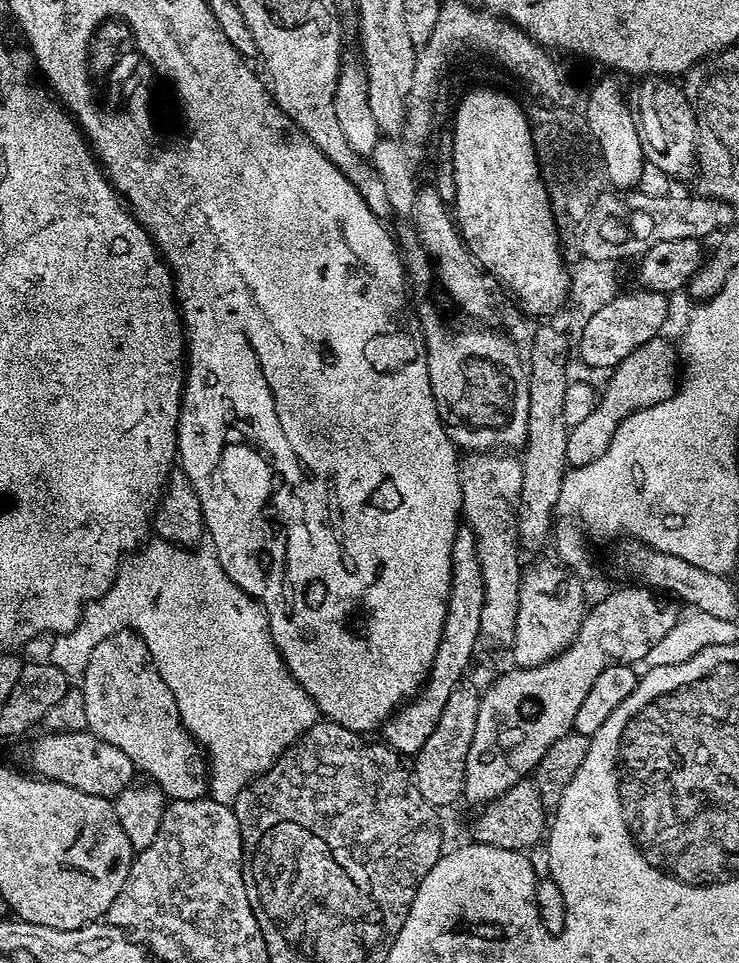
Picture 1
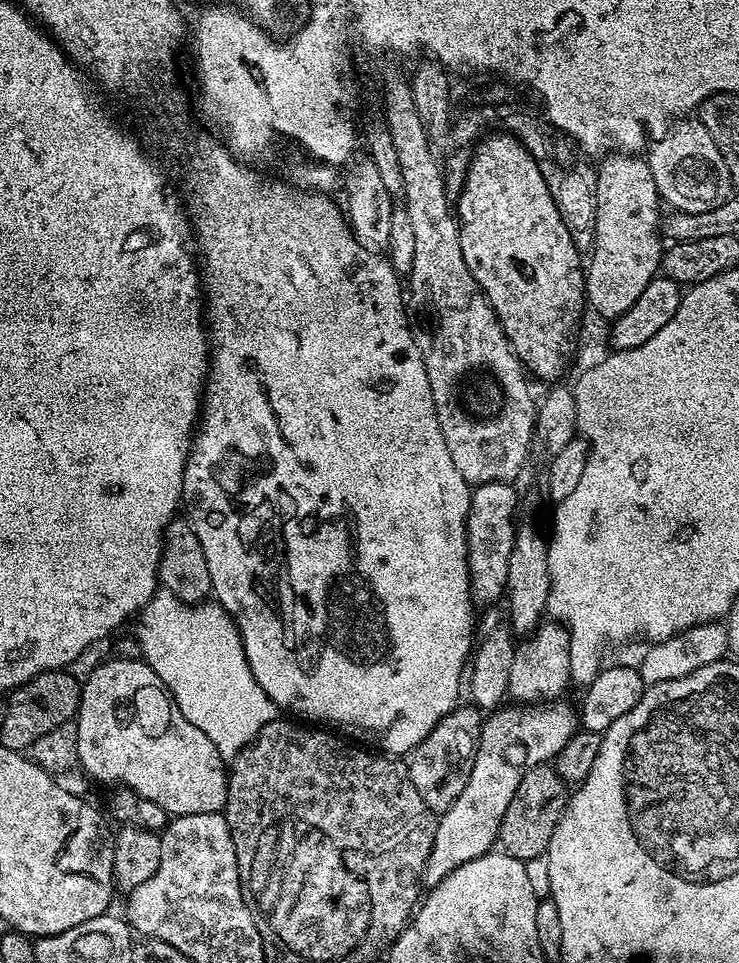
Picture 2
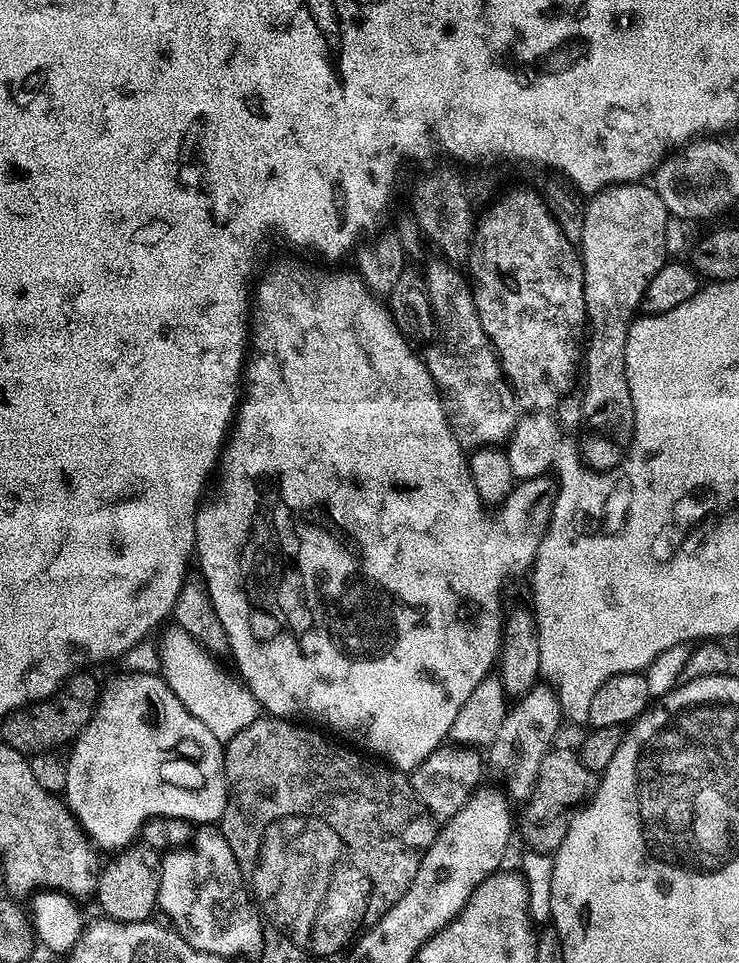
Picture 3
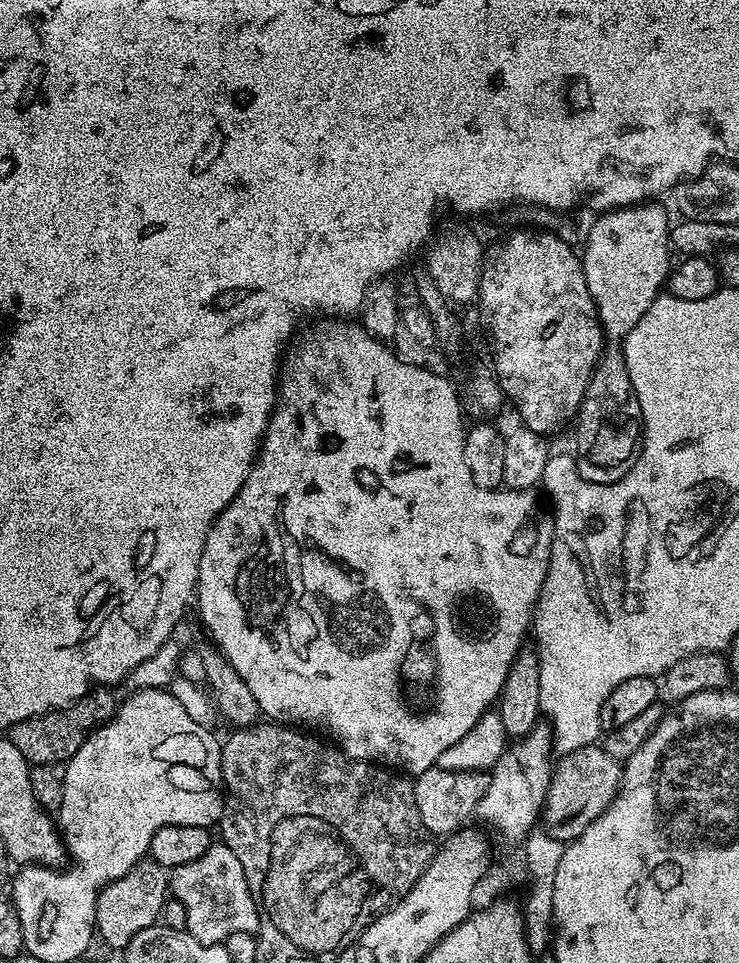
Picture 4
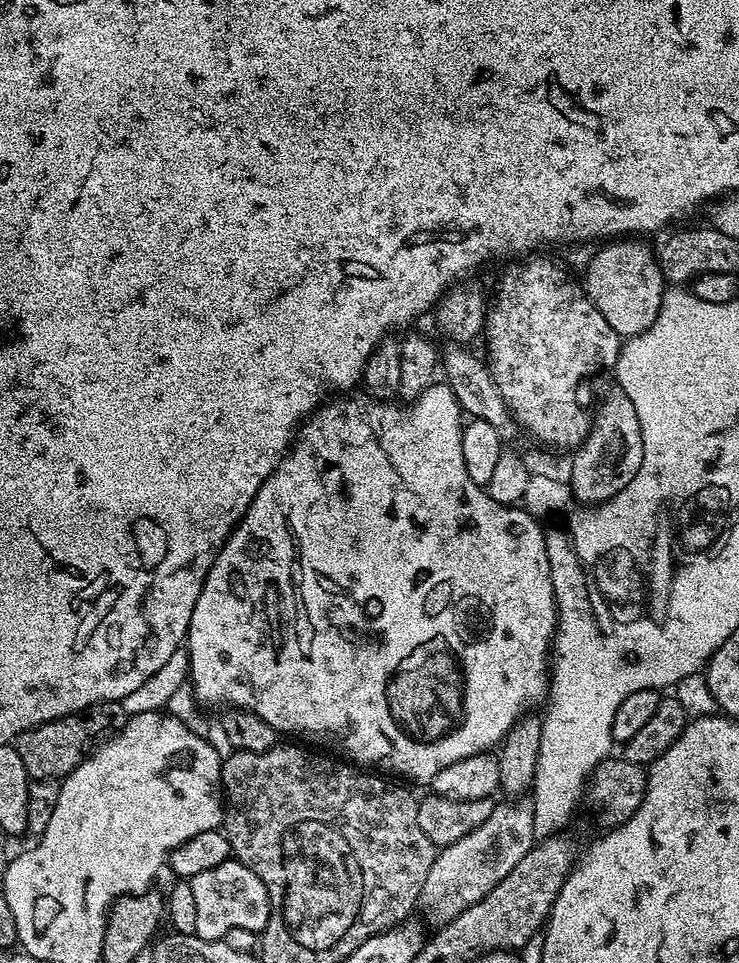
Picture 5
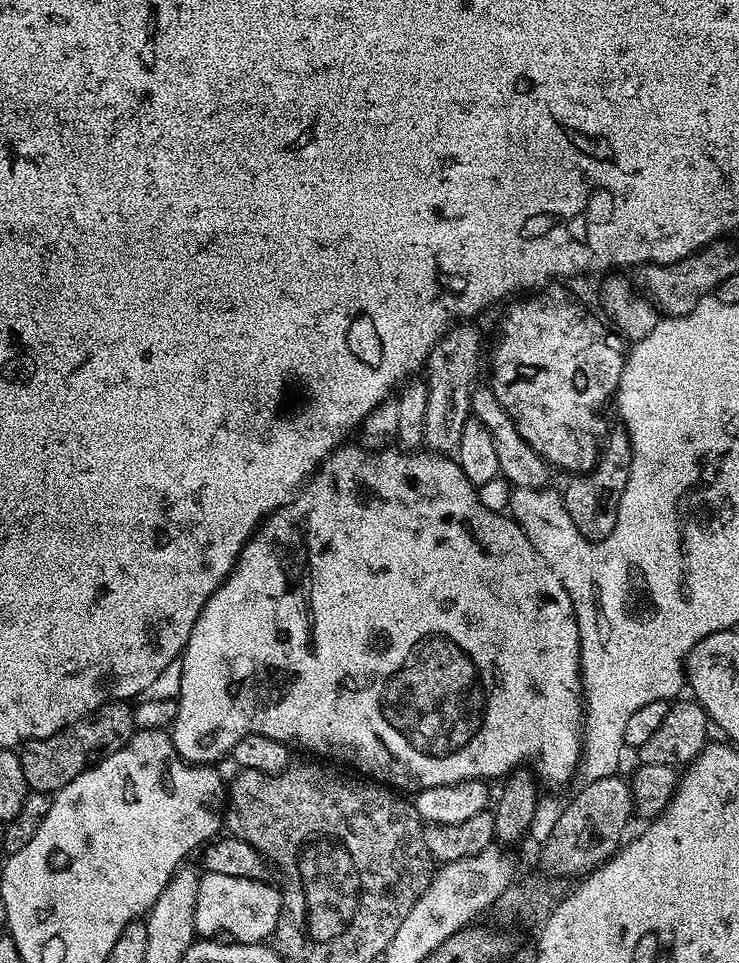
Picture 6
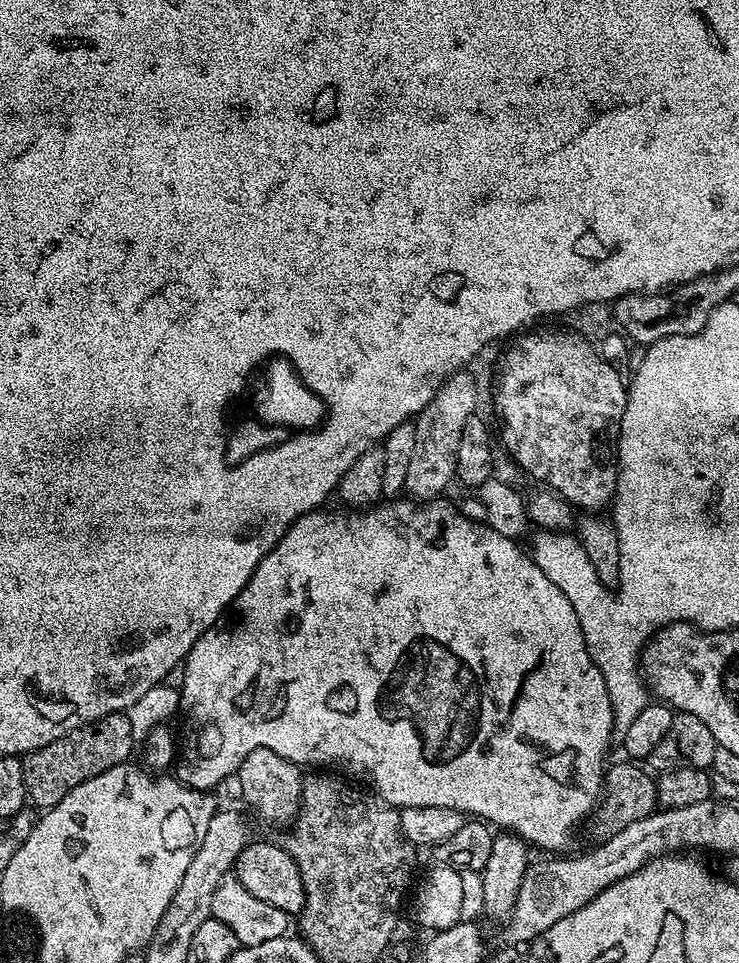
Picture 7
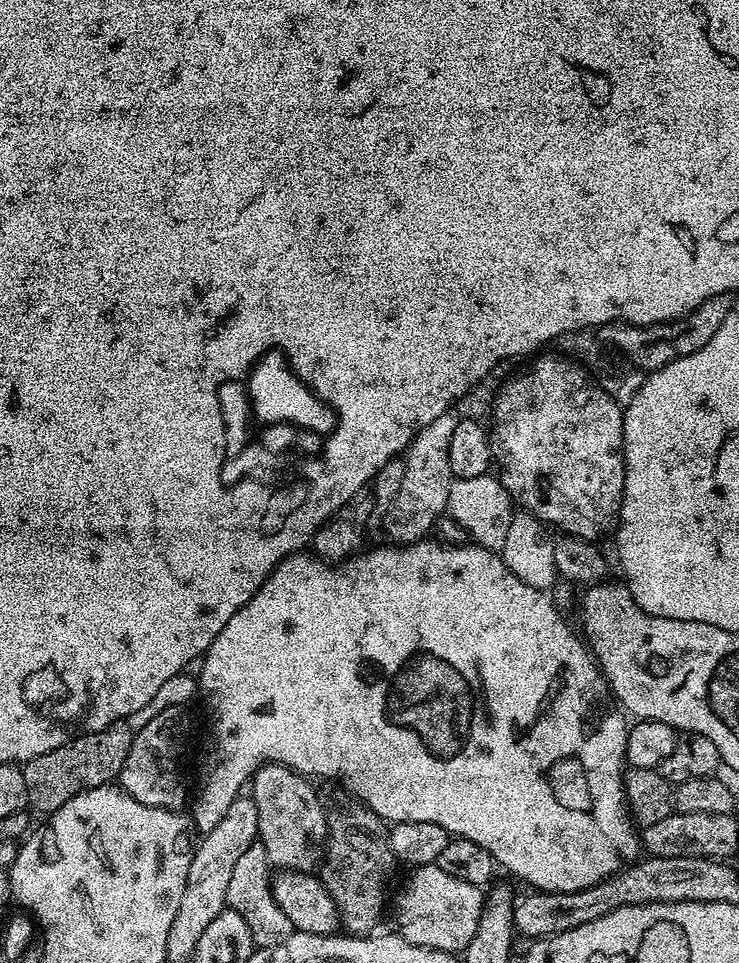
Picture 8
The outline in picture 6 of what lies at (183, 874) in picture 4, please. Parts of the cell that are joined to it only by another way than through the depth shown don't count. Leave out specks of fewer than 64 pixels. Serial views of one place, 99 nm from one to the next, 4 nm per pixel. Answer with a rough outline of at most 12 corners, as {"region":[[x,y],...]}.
{"region":[[204,872],[201,937],[267,941],[281,893],[264,880]]}

